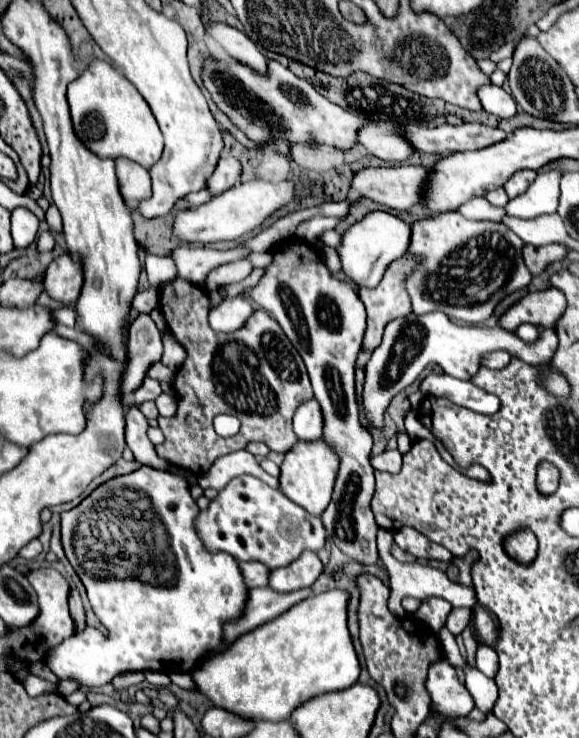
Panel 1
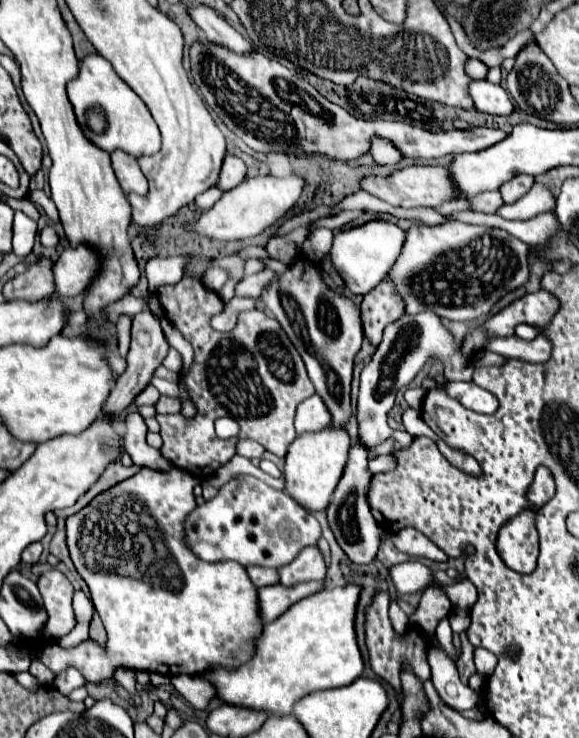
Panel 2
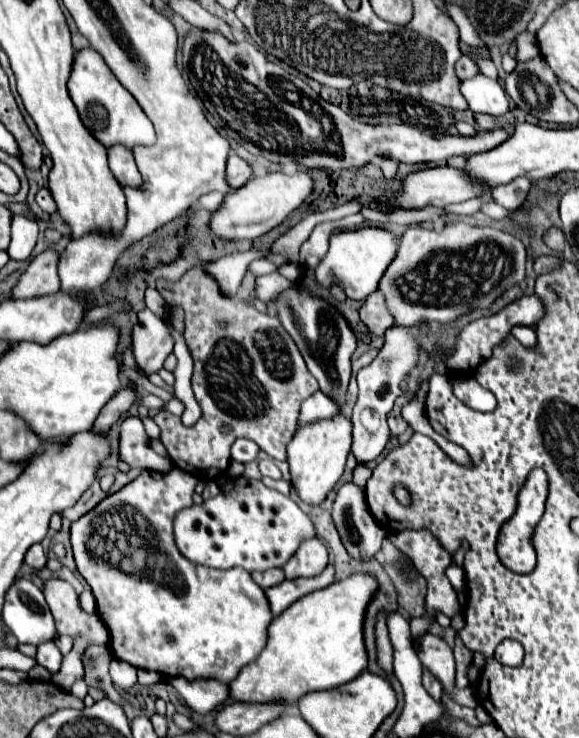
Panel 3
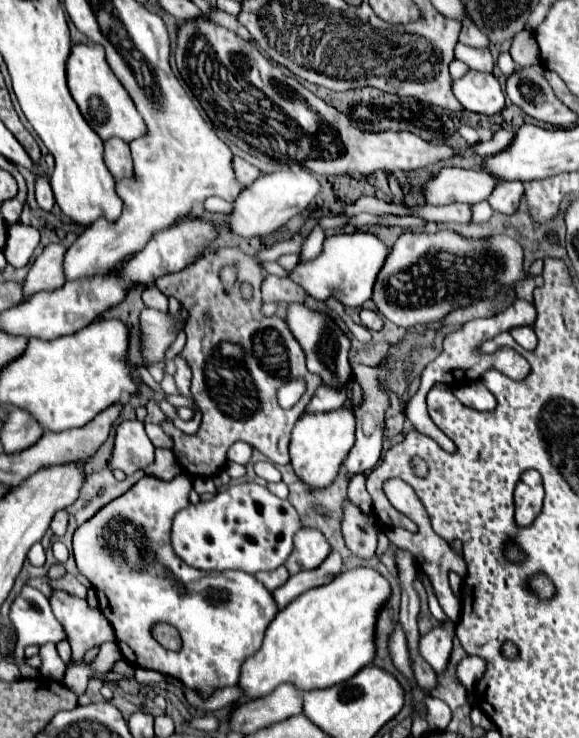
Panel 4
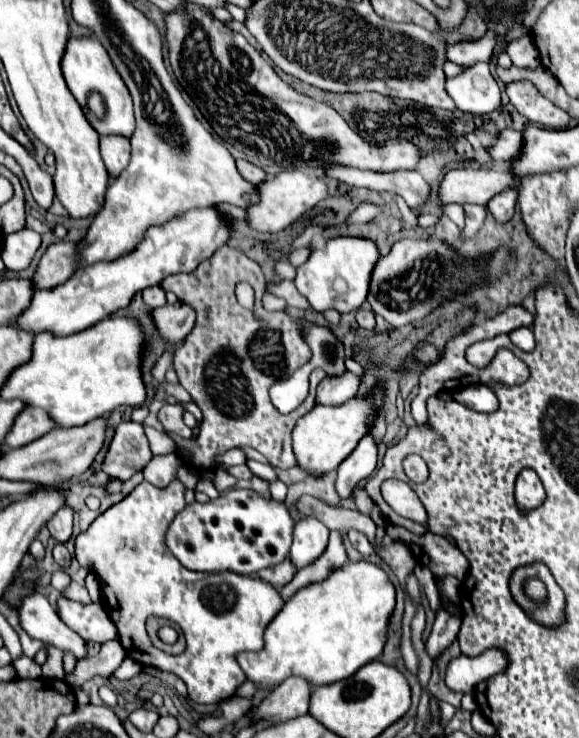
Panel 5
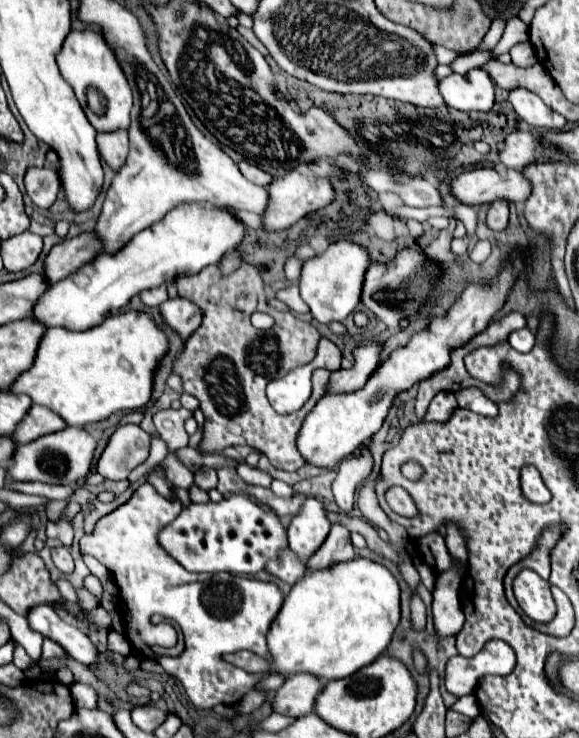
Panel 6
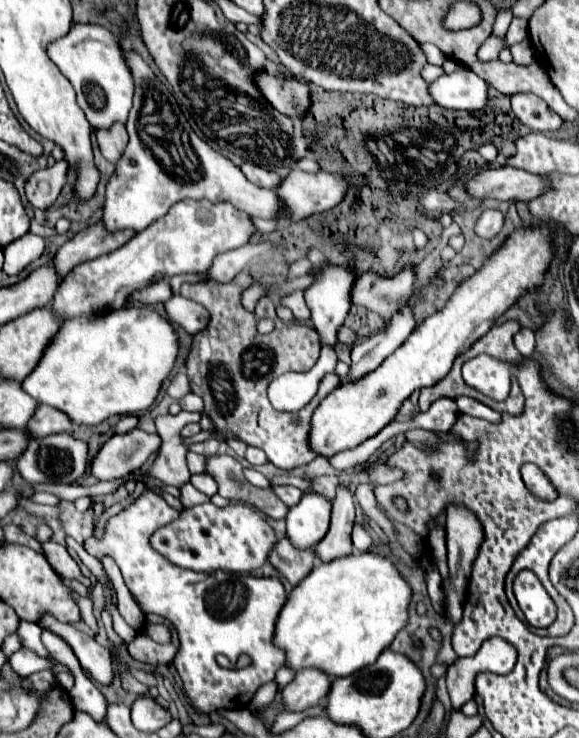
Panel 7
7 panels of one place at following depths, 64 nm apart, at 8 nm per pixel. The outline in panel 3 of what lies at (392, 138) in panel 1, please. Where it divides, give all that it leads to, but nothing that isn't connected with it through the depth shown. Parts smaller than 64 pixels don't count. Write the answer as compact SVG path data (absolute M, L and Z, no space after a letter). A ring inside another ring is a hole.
M380 156L380 158L378 158L378 166L382 168L382 172L384 172L386 178L394 178L394 176L396 176L398 162L396 162L394 158L390 158L390 156Z

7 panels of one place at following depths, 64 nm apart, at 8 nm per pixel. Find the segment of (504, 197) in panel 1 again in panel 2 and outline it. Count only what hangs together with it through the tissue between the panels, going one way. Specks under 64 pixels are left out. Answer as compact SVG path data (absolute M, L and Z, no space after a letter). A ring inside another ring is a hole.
M496 190L496 192L482 192L480 196L474 196L472 204L476 210L480 208L480 212L494 214L504 204L504 200L500 200L500 192Z

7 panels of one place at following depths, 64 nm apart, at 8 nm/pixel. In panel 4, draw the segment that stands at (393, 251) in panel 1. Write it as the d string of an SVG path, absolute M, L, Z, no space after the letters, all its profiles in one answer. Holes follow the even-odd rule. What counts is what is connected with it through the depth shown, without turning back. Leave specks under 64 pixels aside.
M354 232L354 234L336 234L326 238L324 250L318 258L306 264L296 266L296 282L314 298L328 300L336 296L344 306L362 306L372 296L372 288L376 284L376 276L388 258L392 248L384 244L378 236L370 232Z

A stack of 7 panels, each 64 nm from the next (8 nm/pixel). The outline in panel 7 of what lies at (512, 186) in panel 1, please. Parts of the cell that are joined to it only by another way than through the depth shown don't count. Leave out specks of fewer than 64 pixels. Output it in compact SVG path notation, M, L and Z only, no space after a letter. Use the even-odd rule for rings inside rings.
M484 210L480 220L476 222L476 234L482 238L496 236L504 226L504 214L500 210Z

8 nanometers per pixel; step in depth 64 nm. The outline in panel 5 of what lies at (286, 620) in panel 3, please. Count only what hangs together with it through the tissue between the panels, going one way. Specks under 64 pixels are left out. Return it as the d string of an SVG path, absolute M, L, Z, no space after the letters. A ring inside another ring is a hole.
M368 562L346 564L344 568L332 572L328 580L322 580L320 584L312 584L296 592L296 596L292 596L268 624L264 634L264 648L258 652L242 652L238 656L238 662L246 678L254 682L258 690L264 692L274 690L288 676L300 676L310 686L334 684L338 680L344 680L382 654L388 618L396 604L394 596L396 596L394 584L378 566Z

